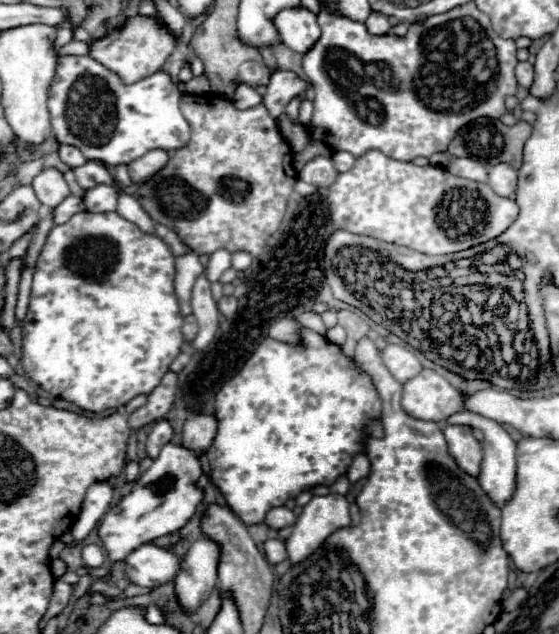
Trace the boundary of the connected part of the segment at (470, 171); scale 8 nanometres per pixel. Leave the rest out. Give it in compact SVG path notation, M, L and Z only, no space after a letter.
M470 157L452 159L450 165L448 165L448 171L452 175L464 177L464 179L472 179L472 181L486 181L488 179L486 167L482 163L478 163L476 159L470 159Z

